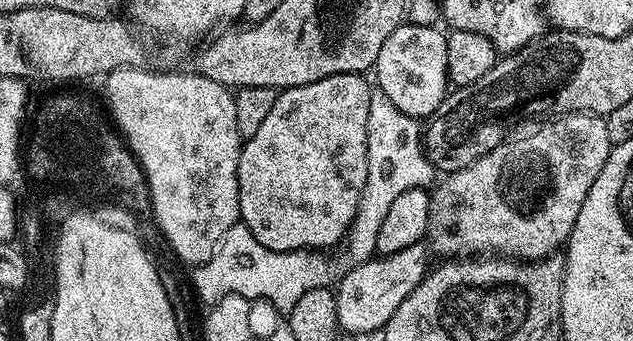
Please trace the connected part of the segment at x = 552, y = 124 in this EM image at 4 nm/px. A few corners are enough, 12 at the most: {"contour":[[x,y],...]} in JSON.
{"contour":[[601,115],[502,141],[432,190],[438,258],[541,261],[609,158]]}

